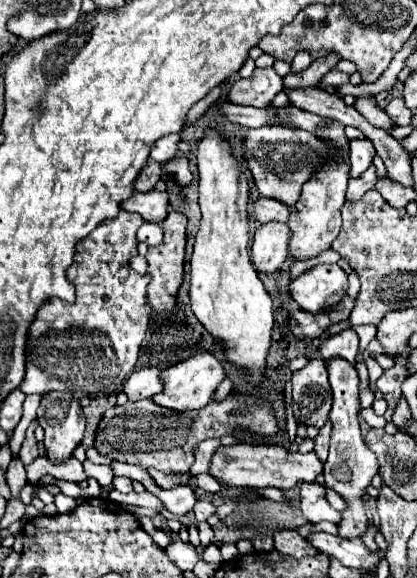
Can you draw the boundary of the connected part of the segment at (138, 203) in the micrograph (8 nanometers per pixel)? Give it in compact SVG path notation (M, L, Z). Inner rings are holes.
M147 191L147 193L133 193L127 201L123 201L121 209L127 209L131 213L139 213L149 223L161 223L169 215L169 195L159 191Z

